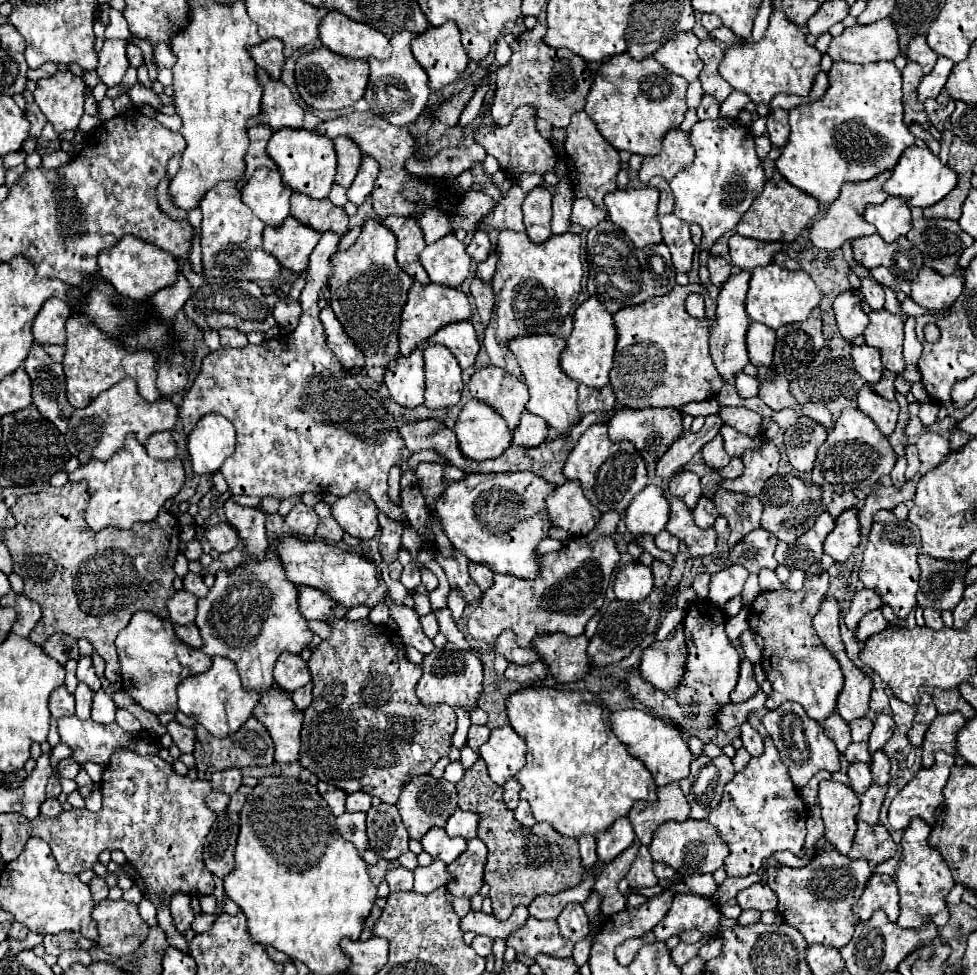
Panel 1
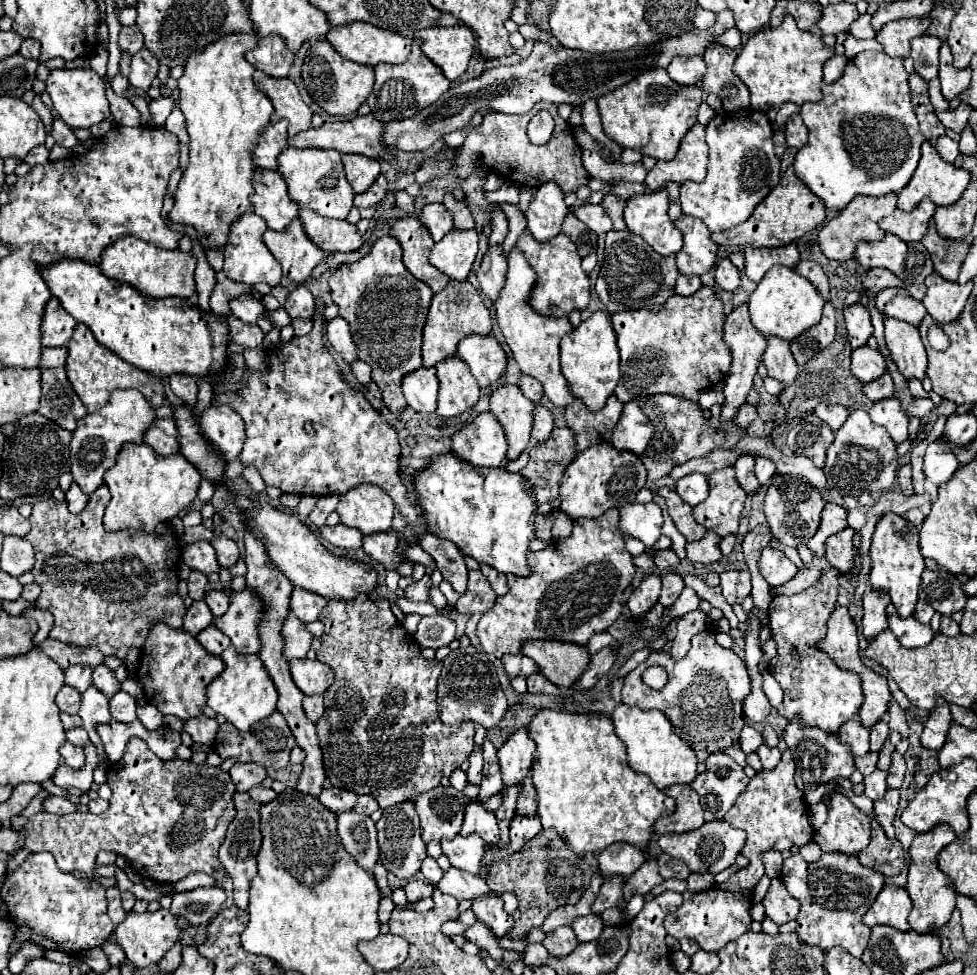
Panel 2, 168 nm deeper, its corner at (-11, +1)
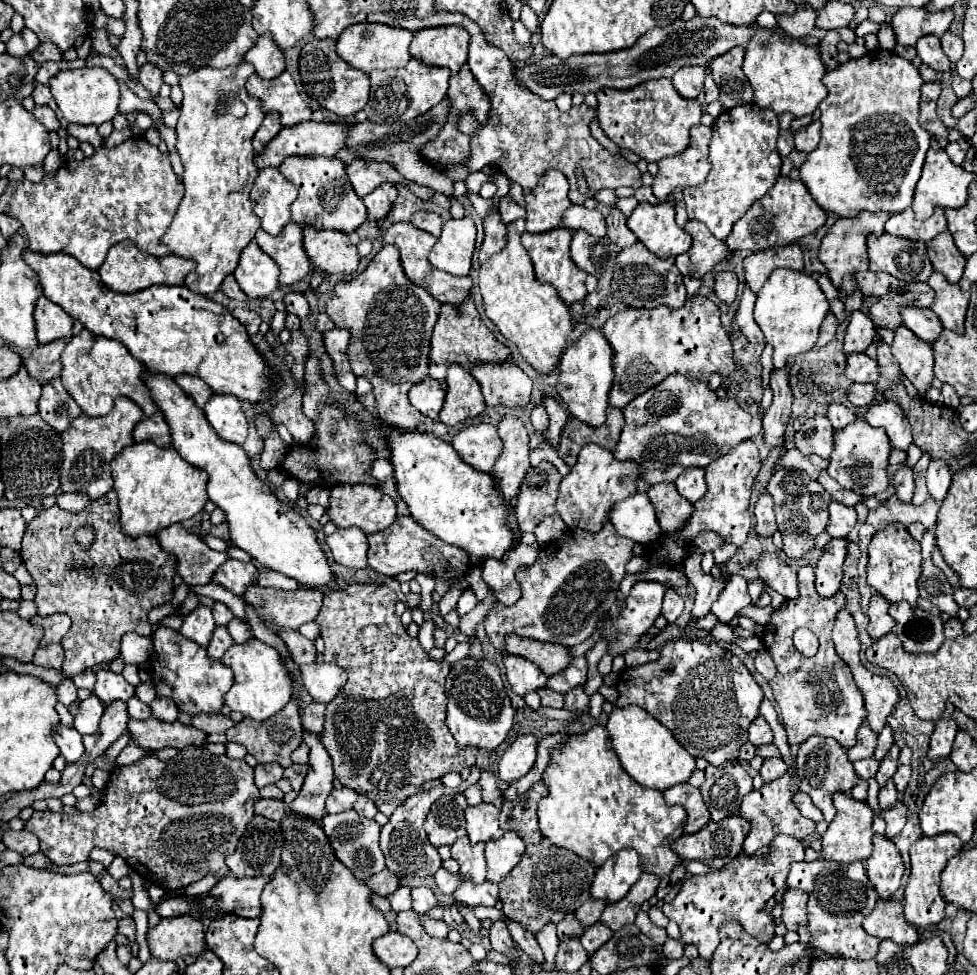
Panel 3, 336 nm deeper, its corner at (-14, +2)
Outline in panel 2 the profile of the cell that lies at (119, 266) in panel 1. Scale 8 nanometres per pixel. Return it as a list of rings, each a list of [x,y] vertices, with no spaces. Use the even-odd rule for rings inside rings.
[[[124,237],[124,239],[118,239],[116,243],[112,243],[104,251],[102,263],[100,263],[100,269],[104,271],[104,275],[110,275],[110,279],[126,281],[136,291],[146,293],[156,299],[164,299],[164,297],[188,299],[188,297],[192,297],[196,293],[194,267],[196,267],[196,259],[192,255],[182,253],[180,249],[174,249],[174,251],[160,249],[160,247],[154,247],[152,243],[138,239],[138,237]]]

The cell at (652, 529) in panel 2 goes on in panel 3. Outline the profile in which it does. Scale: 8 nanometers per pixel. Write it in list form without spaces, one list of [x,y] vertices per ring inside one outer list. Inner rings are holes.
[[[643,492],[615,502],[609,512],[609,522],[615,526],[619,536],[631,538],[637,544],[649,544],[661,534],[659,522],[655,518],[655,508]]]

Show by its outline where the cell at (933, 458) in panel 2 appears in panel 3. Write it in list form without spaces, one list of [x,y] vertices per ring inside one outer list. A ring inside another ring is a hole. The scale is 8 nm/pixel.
[[[933,462],[929,464],[929,470],[927,470],[927,488],[929,488],[929,494],[935,502],[943,502],[947,490],[949,490],[949,484],[951,484],[951,472],[947,468],[945,462]]]

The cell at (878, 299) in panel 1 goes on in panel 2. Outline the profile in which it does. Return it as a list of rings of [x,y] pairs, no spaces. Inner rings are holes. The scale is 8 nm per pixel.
[[[894,297],[884,305],[884,313],[888,317],[896,317],[902,321],[908,321],[912,325],[920,325],[920,321],[924,319],[926,311],[924,305],[912,297]]]

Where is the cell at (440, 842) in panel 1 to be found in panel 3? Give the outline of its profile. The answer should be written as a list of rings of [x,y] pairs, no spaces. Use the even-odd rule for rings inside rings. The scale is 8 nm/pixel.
[[[467,836],[451,846],[451,856],[459,862],[461,874],[475,884],[485,882],[485,844],[471,844]]]

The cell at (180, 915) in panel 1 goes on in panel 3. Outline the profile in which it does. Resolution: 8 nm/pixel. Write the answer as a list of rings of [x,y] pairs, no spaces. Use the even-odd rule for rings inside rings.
[[[229,874],[229,876],[221,878],[207,894],[199,894],[195,898],[187,898],[187,896],[167,898],[157,906],[155,912],[159,914],[159,918],[175,918],[175,916],[183,916],[183,914],[189,914],[189,916],[199,918],[199,920],[213,920],[213,918],[223,916],[223,914],[257,918],[261,914],[259,896],[261,896],[267,882],[271,882],[271,878],[267,878],[267,876],[263,876],[263,878],[261,876],[259,878],[237,878],[237,876]]]

